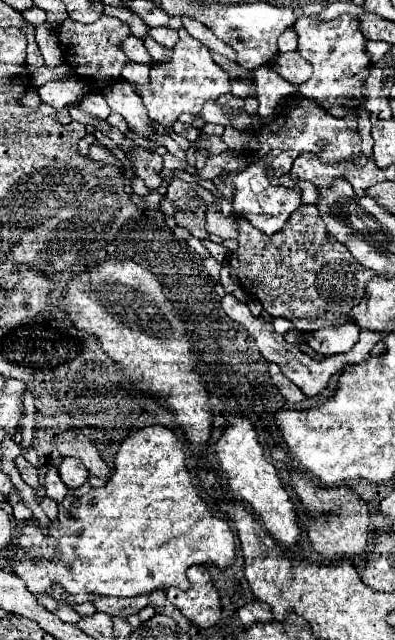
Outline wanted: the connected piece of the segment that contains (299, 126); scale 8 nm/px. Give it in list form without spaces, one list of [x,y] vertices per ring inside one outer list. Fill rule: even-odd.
[[[295,97],[295,105],[291,105],[289,113],[281,113],[273,119],[263,119],[261,115],[249,115],[247,111],[233,111],[225,109],[217,101],[207,101],[201,111],[203,121],[207,123],[221,123],[231,125],[239,131],[253,131],[259,141],[259,149],[247,155],[247,167],[243,171],[229,171],[227,179],[233,183],[233,213],[245,215],[259,231],[263,231],[267,237],[279,233],[291,213],[299,209],[301,205],[301,191],[287,189],[283,185],[273,185],[269,181],[269,171],[275,177],[281,177],[289,173],[293,159],[301,153],[320,153],[325,163],[336,163],[341,159],[353,159],[361,153],[361,135],[355,129],[349,129],[345,125],[345,119],[333,117],[329,111],[321,109],[317,103],[309,101],[307,97]],[[323,143],[323,145],[319,145]],[[299,151],[299,153],[297,153]]]

